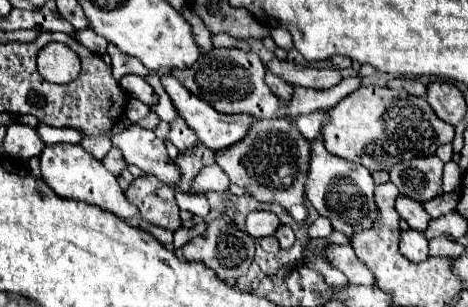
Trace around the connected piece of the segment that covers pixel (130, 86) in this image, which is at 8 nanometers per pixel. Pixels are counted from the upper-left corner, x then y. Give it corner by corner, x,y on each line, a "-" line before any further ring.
125,75
125,77
121,77
121,81
119,81
119,85
121,85
121,89
125,91
125,95
127,97
135,97
135,99
139,99
139,101
143,101
145,105
155,105
157,103
157,95
155,95
155,91
151,89
151,85
149,83
145,83
141,77
137,77
137,75

